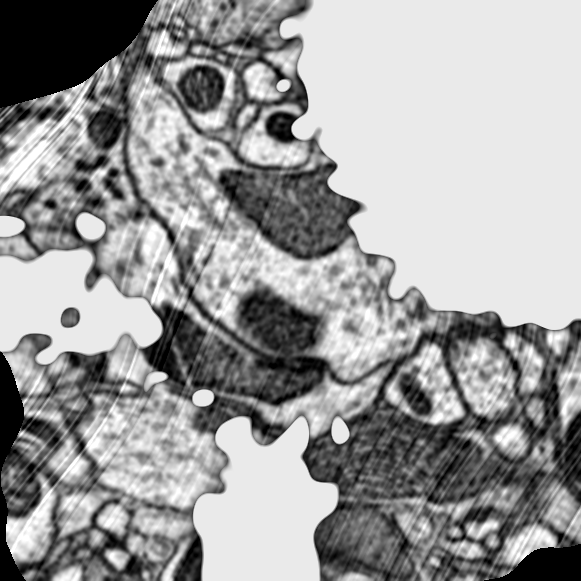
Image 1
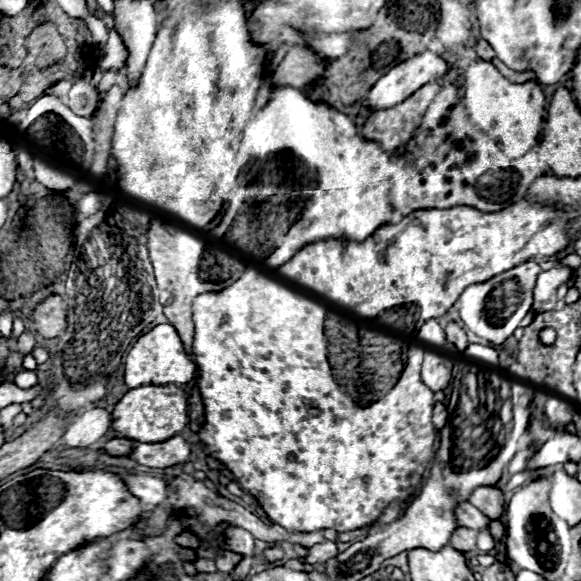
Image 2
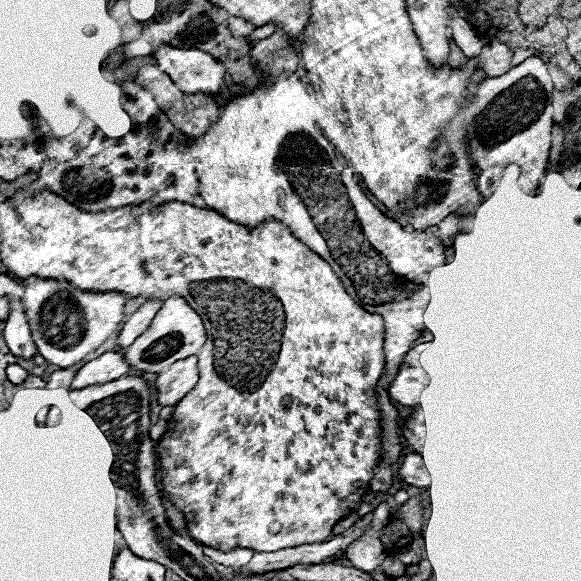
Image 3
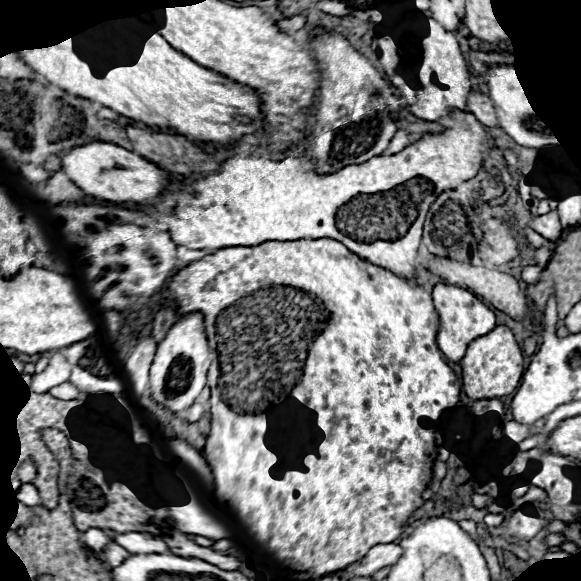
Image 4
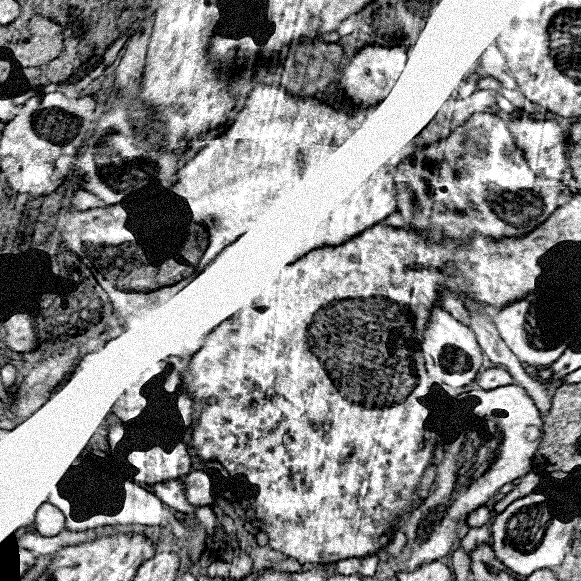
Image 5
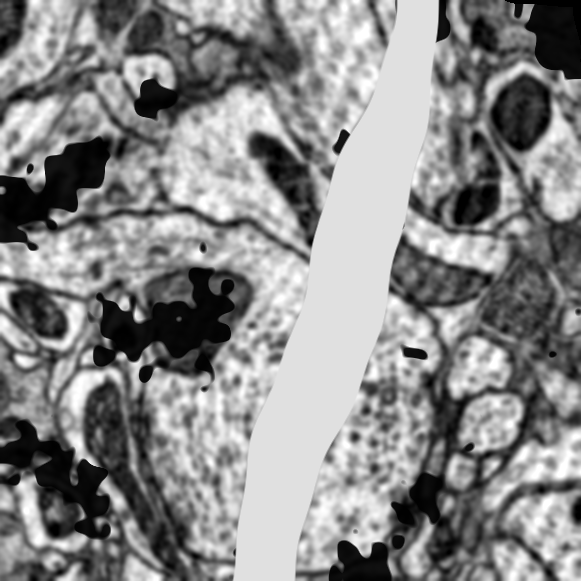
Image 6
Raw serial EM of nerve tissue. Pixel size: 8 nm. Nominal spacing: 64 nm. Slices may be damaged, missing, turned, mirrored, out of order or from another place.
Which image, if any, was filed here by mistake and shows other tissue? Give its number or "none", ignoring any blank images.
none

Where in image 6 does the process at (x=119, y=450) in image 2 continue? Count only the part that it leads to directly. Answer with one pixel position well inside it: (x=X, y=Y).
(x=488, y=465)

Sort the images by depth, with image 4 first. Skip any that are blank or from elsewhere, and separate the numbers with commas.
4, 5, 6, 3, 2, 1

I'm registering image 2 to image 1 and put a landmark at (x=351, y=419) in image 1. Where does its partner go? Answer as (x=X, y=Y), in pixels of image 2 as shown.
(x=157, y=286)

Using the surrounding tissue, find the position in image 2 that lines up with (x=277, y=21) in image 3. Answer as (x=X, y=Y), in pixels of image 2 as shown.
(x=291, y=44)

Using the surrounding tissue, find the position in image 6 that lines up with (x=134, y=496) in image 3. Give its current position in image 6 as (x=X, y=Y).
(x=130, y=495)

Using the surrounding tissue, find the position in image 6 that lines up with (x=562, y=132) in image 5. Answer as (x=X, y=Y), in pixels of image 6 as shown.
(x=5, y=113)

